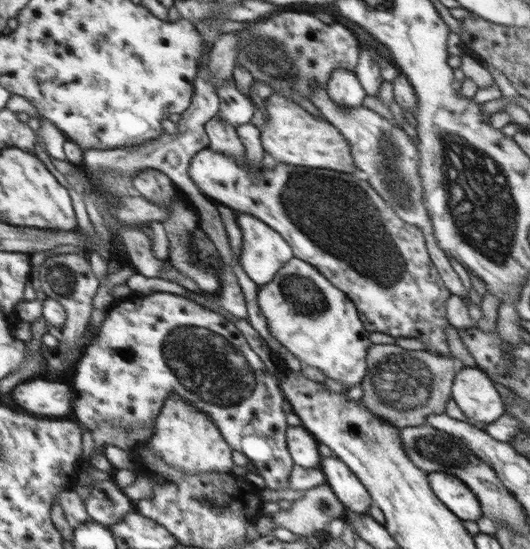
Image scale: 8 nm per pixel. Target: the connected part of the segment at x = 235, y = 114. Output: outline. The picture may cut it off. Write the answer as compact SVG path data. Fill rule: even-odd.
M233 78L221 88L217 88L216 93L221 99L217 114L221 120L234 127L251 122L255 112L253 104L235 88Z

